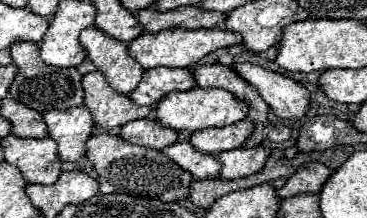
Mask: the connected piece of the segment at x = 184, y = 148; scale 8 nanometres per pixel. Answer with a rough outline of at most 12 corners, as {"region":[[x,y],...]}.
{"region":[[190,142],[162,152],[196,180],[216,178],[222,166],[216,154],[202,154]]}

